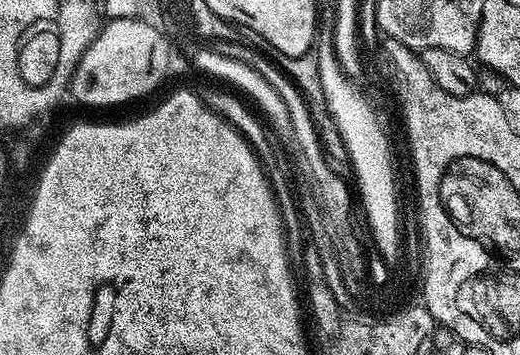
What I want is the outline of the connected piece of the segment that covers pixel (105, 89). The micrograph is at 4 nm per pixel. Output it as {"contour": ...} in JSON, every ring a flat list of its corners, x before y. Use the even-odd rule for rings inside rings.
{"contour":[[136,17,120,19,117,23,109,19,105,25,109,31,98,30,77,63,71,80,71,95,73,91,79,102,93,107,89,109,105,109,101,107,129,103,132,99,144,100,144,95,155,90,161,78,169,75,167,61,171,44,165,31]]}

